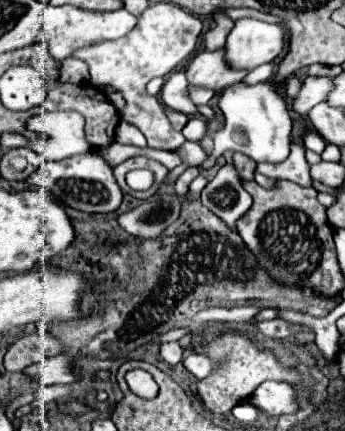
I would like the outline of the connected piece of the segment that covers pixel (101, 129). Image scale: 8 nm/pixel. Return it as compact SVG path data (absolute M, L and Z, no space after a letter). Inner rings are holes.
M66 85L66 89L58 97L58 109L72 109L72 111L78 111L78 113L84 115L84 119L86 119L84 131L86 131L86 139L92 147L104 149L114 141L114 133L116 133L116 127L120 123L120 115L116 111L116 107L108 101L108 95L104 91L100 91L98 87Z

